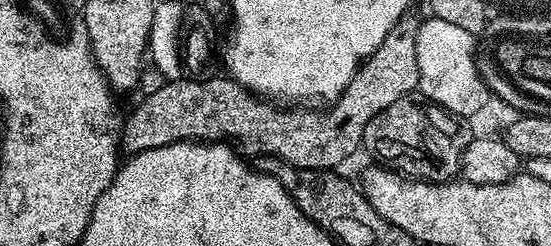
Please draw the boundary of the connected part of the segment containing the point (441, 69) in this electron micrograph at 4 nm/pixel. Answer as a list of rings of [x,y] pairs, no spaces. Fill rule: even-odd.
[[[434,18],[420,23],[417,34],[418,91],[460,118],[481,111],[483,103],[489,100],[488,90],[479,76],[479,67],[475,60],[467,60],[467,52],[477,52],[477,48],[467,48],[467,36],[459,32],[458,26]]]

